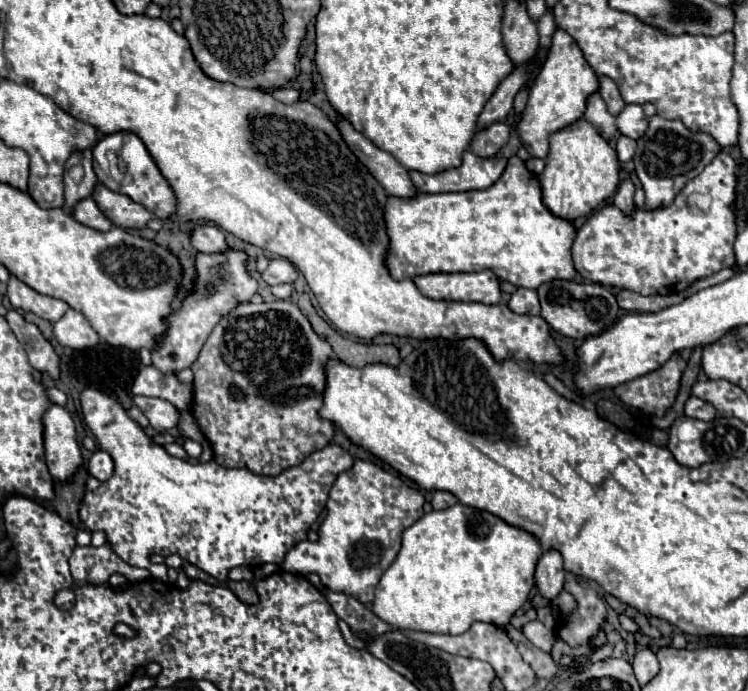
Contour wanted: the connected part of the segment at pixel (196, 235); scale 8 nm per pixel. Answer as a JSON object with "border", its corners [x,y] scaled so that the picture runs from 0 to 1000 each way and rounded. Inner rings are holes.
{"border":[[[261,326],[261,331],[253,340],[253,349],[255,349],[255,357],[271,366],[290,366],[303,360],[301,340],[287,326]]]}

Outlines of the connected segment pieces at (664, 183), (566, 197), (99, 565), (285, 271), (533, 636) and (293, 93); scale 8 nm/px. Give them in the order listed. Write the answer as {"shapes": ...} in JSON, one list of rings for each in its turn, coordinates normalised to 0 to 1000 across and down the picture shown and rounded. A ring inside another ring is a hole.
{"shapes":[[[[881,166],[868,169],[868,184],[857,201],[852,201],[852,221],[846,227],[849,247],[862,274],[862,302],[892,300],[900,285],[913,274],[918,262],[932,256],[948,233],[964,219],[964,210],[937,190],[921,190],[908,172],[886,172]]],[[[771,172],[761,184],[739,192],[734,207],[737,219],[721,262],[726,271],[726,294],[737,308],[769,320],[771,314],[790,308],[803,291],[822,279],[828,268],[825,221],[785,172]]],[[[143,789],[138,792],[100,792],[92,806],[92,821],[98,832],[98,847],[143,847],[151,829],[167,832],[172,841],[194,841],[202,835],[197,823],[175,821],[164,815]]],[[[365,375],[360,381],[360,386],[354,389],[352,401],[360,412],[370,412],[370,410],[394,410],[397,407],[397,389],[389,378],[384,375]]],[[[710,899],[710,902],[705,902],[697,913],[699,913],[699,919],[702,919],[715,936],[721,936],[721,939],[729,942],[729,945],[737,945],[739,931],[742,931],[742,913],[731,910],[723,899]]],[[[368,129],[365,132],[365,140],[376,149],[394,149],[394,146],[400,146],[400,137],[402,135],[397,129]]]]}

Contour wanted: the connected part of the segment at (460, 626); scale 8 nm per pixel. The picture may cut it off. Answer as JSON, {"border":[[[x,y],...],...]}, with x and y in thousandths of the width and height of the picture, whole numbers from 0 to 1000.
{"border":[[[606,731],[592,740],[566,745],[539,771],[539,789],[523,821],[512,829],[499,870],[499,887],[528,910],[616,919],[635,899],[678,904],[686,887],[705,870],[713,849],[715,815],[726,803],[721,783],[667,748],[624,731]]]}

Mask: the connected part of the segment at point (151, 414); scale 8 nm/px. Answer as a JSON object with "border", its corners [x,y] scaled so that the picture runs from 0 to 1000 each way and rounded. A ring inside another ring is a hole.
{"border":[[[178,575],[178,583],[194,598],[207,624],[226,624],[239,612],[242,598],[234,586],[226,586],[226,580],[215,580],[210,575]]]}

